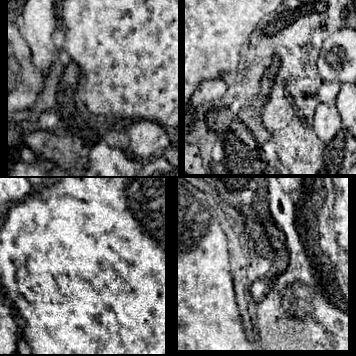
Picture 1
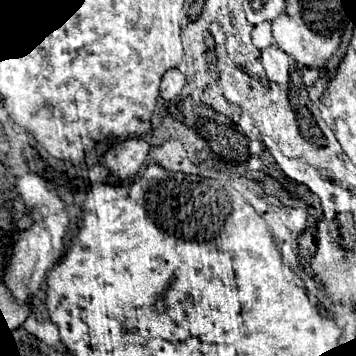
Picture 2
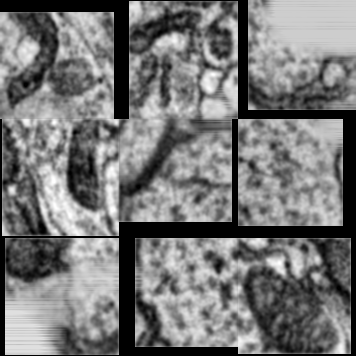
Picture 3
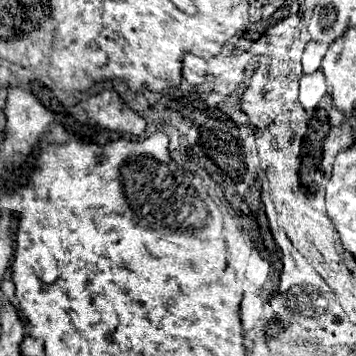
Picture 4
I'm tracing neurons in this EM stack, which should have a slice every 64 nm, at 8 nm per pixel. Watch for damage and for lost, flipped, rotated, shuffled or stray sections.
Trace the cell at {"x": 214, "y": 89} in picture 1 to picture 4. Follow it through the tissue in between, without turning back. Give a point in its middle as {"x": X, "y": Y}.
{"x": 194, "y": 67}

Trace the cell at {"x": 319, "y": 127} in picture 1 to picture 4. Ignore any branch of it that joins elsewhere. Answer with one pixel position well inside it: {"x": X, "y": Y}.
{"x": 313, "y": 88}

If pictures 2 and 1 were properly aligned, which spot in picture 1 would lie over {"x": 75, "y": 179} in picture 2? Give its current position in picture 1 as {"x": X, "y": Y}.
{"x": 91, "y": 129}

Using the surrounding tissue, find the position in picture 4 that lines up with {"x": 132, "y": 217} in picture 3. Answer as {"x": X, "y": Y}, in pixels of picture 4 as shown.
{"x": 36, "y": 234}

